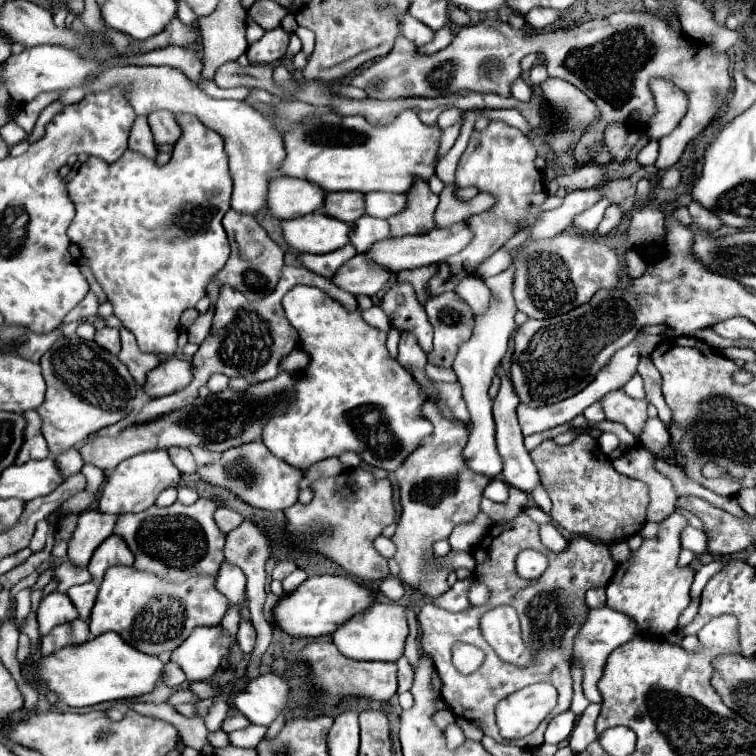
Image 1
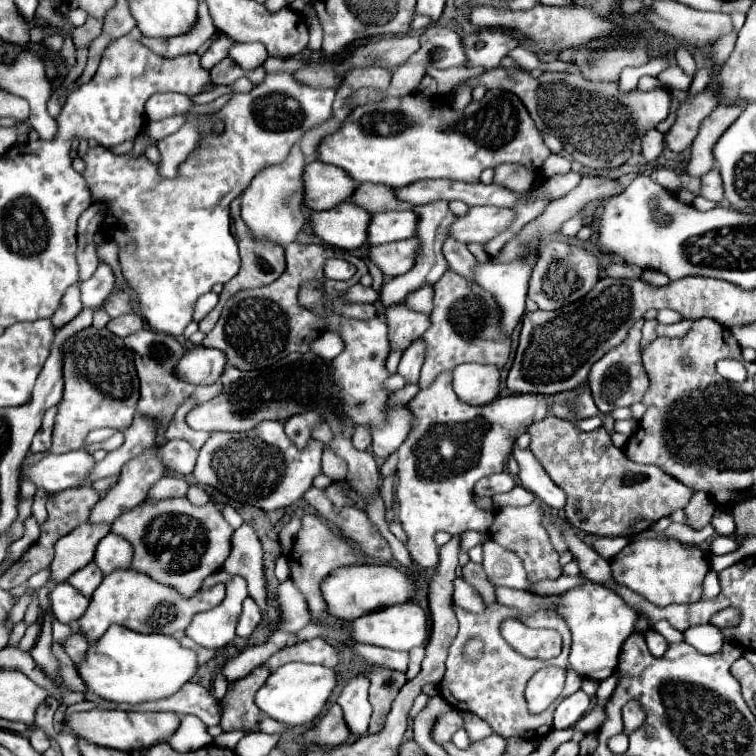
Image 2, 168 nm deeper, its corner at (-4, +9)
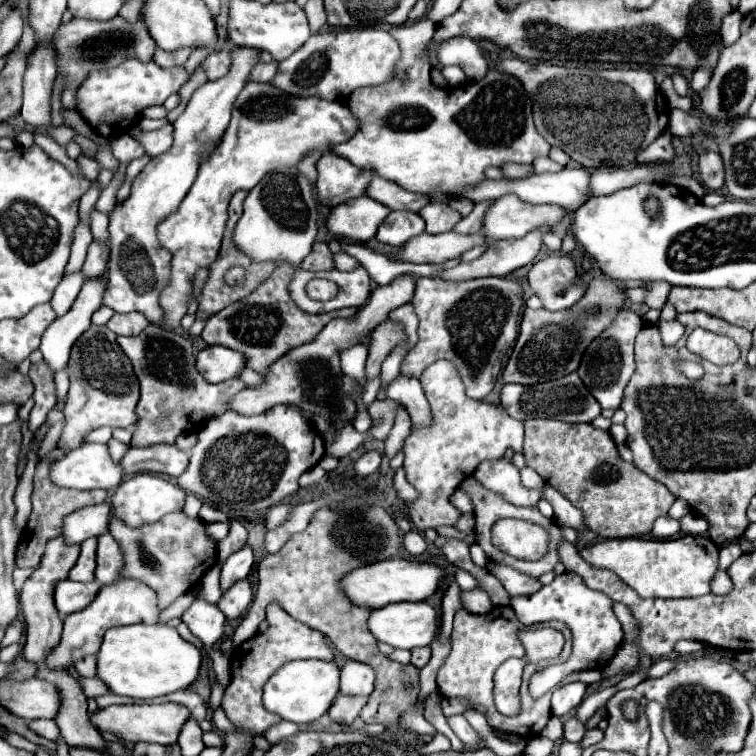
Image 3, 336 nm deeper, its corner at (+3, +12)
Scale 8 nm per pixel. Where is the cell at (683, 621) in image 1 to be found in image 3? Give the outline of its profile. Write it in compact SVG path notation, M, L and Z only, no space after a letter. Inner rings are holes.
M717 570L715 572L715 580L711 580L711 592L713 594L729 594L731 588L733 588L733 584L731 584L727 572Z

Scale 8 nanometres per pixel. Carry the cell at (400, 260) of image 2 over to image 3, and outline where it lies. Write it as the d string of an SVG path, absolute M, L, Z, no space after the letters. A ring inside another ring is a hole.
M445 232L445 234L423 234L407 240L397 252L389 256L393 262L413 262L413 264L423 264L423 262L447 262L451 258L461 256L475 244L489 242L481 232L471 234L471 236L461 236L455 232Z

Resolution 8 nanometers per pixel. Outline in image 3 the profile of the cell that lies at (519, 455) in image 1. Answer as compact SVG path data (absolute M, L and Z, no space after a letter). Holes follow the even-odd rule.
M545 484L543 490L541 490L541 496L553 506L553 510L555 510L555 520L557 520L559 524L571 526L571 528L575 528L575 530L585 528L581 512L579 512L575 506L571 506L569 500L567 500L559 490L555 490L555 488L551 488L549 484Z

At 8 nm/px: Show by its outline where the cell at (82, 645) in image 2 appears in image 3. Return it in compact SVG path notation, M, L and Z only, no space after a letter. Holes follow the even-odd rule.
M87 656L79 662L75 662L75 670L85 678L93 678L95 676L95 656Z

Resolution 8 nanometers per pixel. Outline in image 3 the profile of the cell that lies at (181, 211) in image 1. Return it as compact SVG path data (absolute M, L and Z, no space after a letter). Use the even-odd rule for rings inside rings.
M247 82L241 94L237 96L231 112L231 122L223 134L221 144L215 148L215 152L205 160L199 168L199 176L183 202L179 204L177 212L167 216L167 220L159 222L157 226L157 236L159 244L171 252L171 282L167 282L167 288L163 288L159 296L159 304L165 312L163 324L171 330L179 328L181 318L187 314L189 308L189 298L193 292L193 280L199 268L211 268L211 264L219 256L219 244L223 238L223 228L227 222L227 204L231 196L237 190L251 190L267 172L273 172L279 166L295 166L307 152L311 150L321 150L327 152L329 146L341 144L349 140L357 130L355 116L349 112L347 106L339 102L329 102L317 96L309 98L297 98L297 96L287 96L287 92L275 88L273 84L265 82Z

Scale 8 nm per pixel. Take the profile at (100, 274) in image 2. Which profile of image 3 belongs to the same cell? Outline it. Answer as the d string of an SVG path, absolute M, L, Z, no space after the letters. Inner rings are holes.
M91 242L89 250L87 250L87 260L81 268L81 274L85 280L91 280L91 278L99 278L99 276L105 276L105 270L107 270L107 260L109 260L109 248L97 244L97 242Z

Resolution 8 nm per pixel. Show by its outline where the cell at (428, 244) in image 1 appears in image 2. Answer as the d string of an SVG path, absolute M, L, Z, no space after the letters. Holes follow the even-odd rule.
M470 207L468 215L458 217L450 235L462 239L462 243L488 243L502 231L506 231L514 221L512 209L502 207Z

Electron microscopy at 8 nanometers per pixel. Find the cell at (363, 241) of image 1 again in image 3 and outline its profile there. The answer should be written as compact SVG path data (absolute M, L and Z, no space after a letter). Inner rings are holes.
M391 212L391 216L387 216L387 220L379 226L379 232L375 234L375 238L387 246L401 246L409 238L421 234L423 230L425 230L425 222L419 214Z

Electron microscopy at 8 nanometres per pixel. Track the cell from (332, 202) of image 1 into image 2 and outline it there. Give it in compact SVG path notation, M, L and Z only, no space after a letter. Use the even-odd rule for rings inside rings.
M360 183L358 191L354 191L350 201L358 203L360 207L366 207L368 211L374 211L374 213L414 209L412 203L396 199L396 193L394 193L392 187L376 185L376 183Z

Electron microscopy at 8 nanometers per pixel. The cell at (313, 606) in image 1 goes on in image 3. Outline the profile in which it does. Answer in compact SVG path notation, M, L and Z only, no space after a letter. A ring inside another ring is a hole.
M391 558L373 562L367 566L355 568L351 574L343 576L341 588L343 594L355 602L355 606L367 606L367 608L383 608L391 602L403 602L403 600L425 600L429 598L443 578L443 570L435 564L421 564L421 562L409 562L405 558Z

